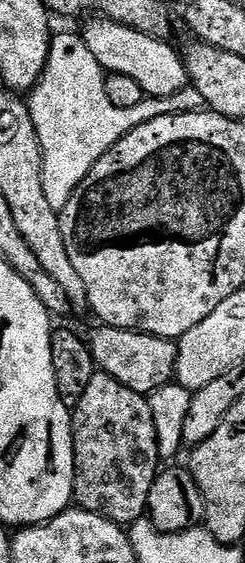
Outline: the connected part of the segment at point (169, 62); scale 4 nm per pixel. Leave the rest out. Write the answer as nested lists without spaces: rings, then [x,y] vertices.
[[[90,20],[93,21],[83,29],[85,45],[106,73],[127,74],[127,78],[135,78],[149,98],[170,96],[187,87],[189,75],[185,73],[185,61],[182,53],[172,48],[172,43],[139,34],[139,30],[131,30],[131,26],[123,26],[114,20]]]

